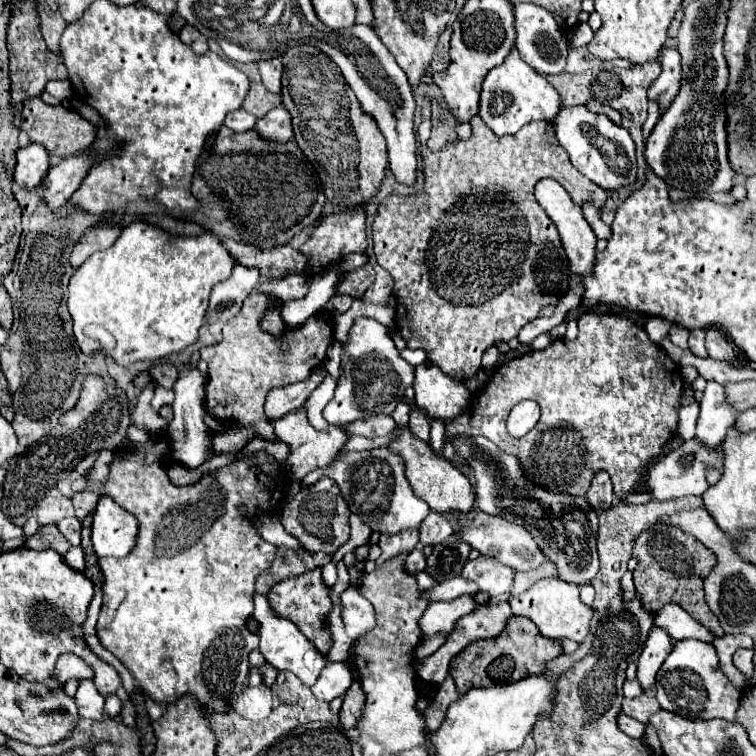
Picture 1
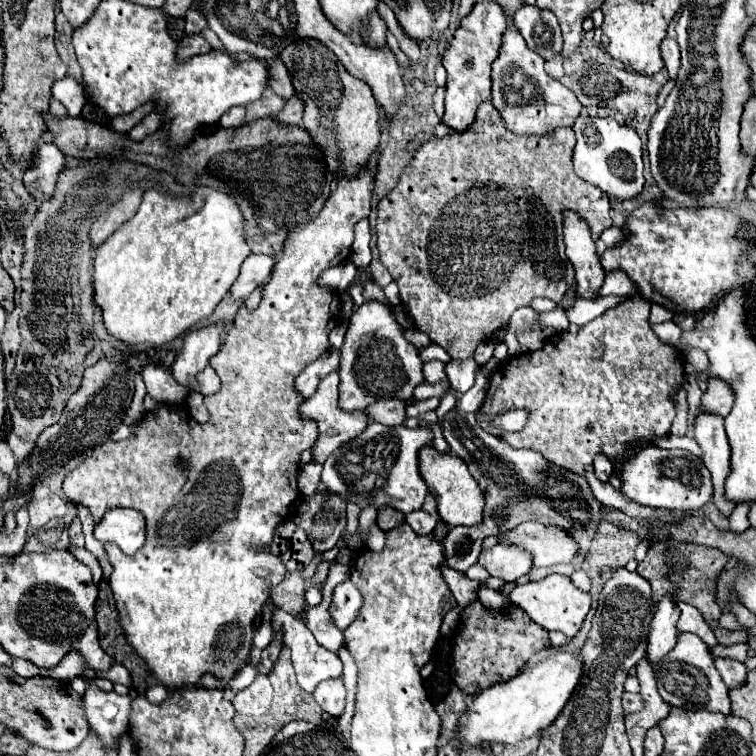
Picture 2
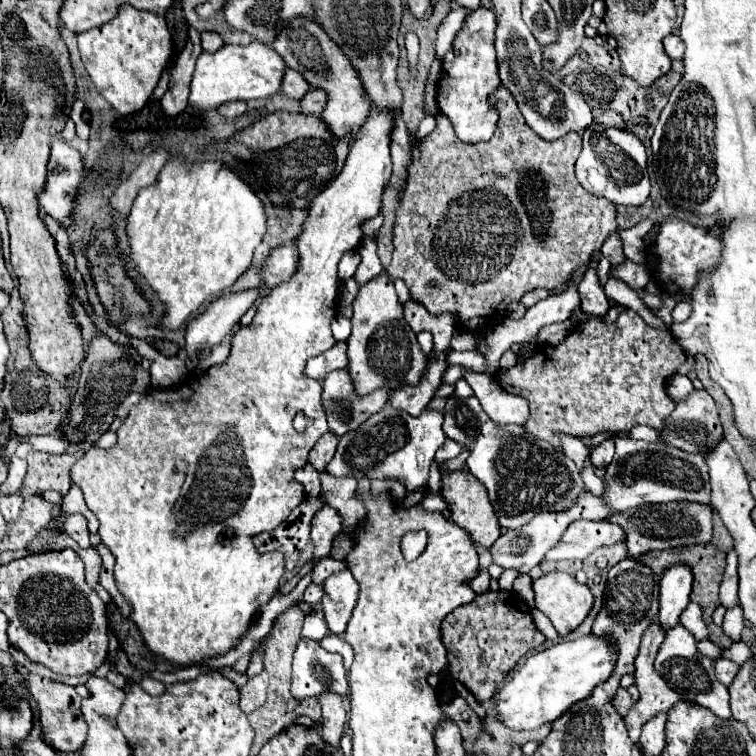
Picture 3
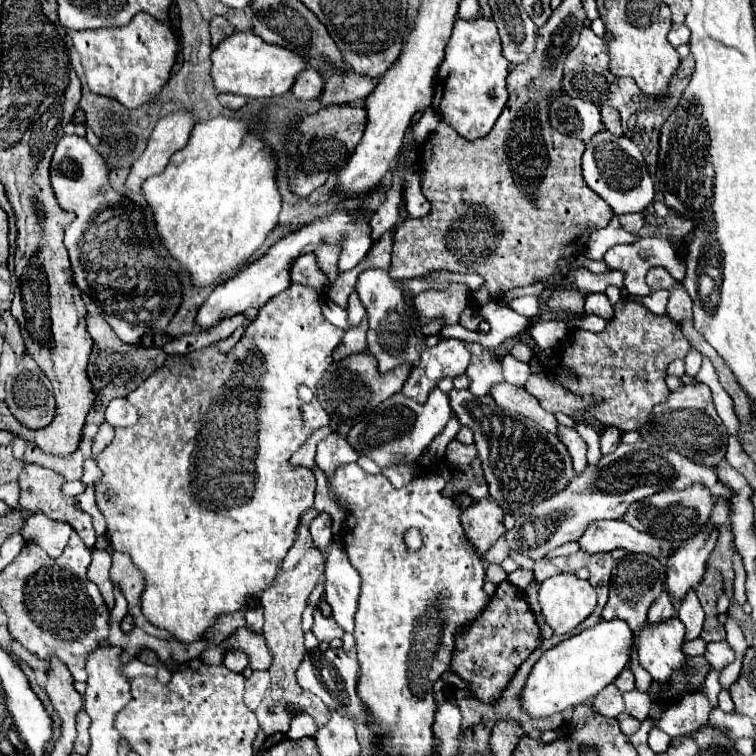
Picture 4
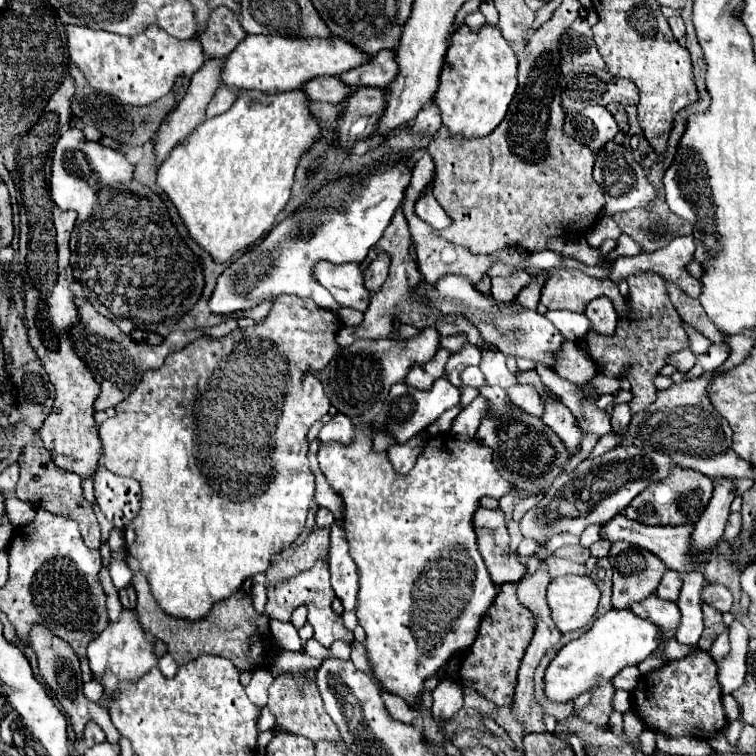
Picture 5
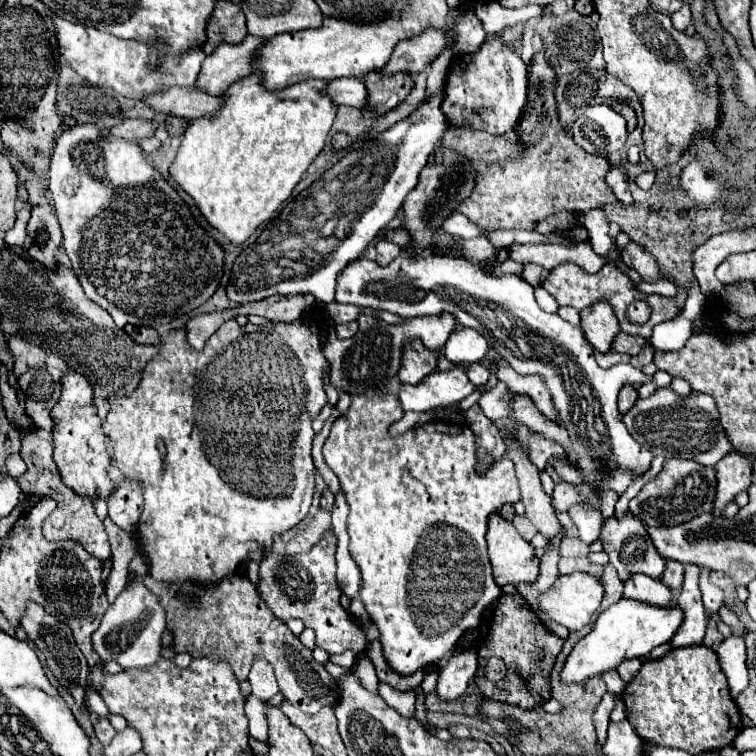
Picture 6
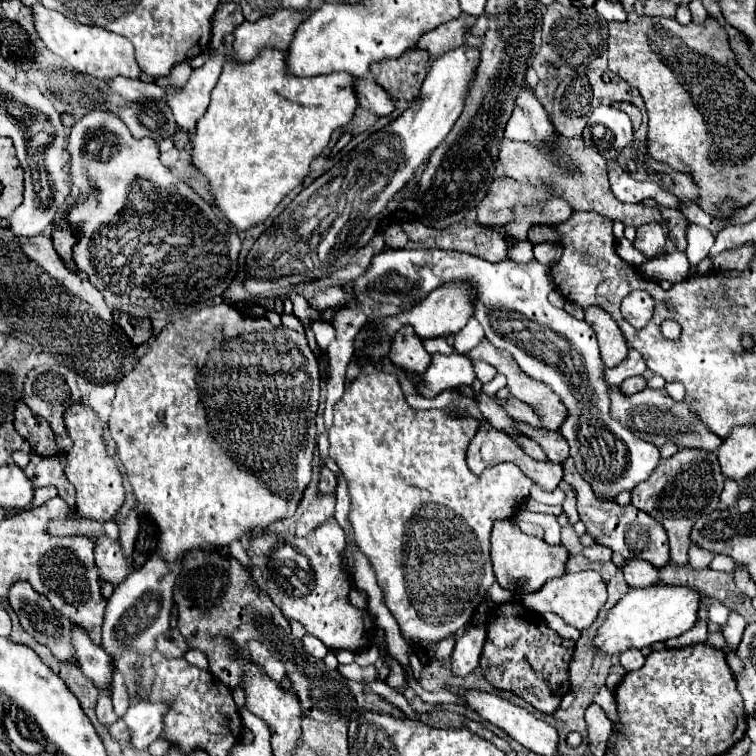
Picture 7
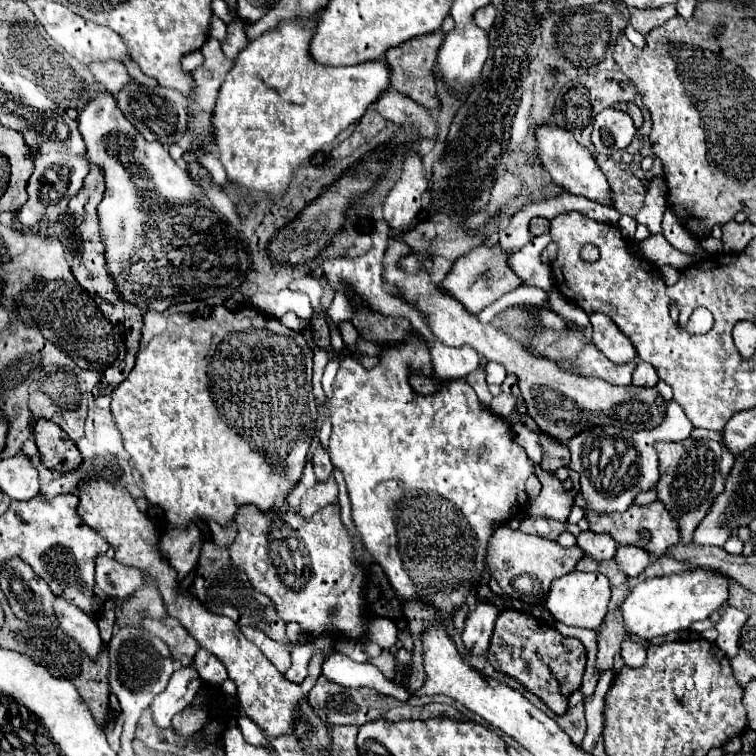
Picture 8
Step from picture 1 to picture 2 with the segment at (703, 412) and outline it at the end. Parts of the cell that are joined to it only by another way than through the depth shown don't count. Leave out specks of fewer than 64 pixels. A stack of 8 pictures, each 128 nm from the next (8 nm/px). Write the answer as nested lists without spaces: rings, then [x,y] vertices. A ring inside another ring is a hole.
[[[700,414],[694,428],[694,438],[702,448],[702,462],[712,472],[714,500],[724,516],[730,516],[736,504],[728,502],[724,482],[730,474],[730,444],[724,430],[724,420],[716,414]]]

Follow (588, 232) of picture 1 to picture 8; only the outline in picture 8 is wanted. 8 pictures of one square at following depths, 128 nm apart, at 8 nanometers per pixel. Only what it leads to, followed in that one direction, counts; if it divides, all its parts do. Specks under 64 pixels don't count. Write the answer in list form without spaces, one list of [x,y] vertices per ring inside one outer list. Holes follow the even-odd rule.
[[[592,314],[590,322],[592,322],[592,342],[598,346],[598,350],[604,352],[606,358],[618,364],[634,362],[636,358],[634,344],[606,314]]]

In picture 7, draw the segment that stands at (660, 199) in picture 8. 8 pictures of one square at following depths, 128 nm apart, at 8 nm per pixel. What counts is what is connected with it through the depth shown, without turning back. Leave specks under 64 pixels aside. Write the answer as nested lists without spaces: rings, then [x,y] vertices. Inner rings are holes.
[[[646,224],[638,228],[634,246],[642,250],[646,256],[654,256],[660,248],[666,246],[666,234],[658,224]]]

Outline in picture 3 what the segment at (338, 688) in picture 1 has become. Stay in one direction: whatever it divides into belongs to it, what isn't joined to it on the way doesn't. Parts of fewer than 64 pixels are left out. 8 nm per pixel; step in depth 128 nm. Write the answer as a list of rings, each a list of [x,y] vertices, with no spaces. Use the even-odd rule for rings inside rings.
[[[324,692],[320,696],[322,720],[320,720],[320,736],[332,748],[340,748],[340,738],[348,726],[348,712],[344,700],[334,692]]]

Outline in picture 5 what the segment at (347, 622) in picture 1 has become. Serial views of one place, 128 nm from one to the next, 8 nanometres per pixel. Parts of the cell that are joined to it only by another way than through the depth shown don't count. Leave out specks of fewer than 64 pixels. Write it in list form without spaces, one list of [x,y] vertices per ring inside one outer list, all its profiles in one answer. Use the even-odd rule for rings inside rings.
[[[334,522],[330,528],[330,572],[332,572],[332,588],[336,596],[342,600],[344,610],[356,608],[356,594],[358,594],[358,568],[348,554],[346,534],[340,522]]]

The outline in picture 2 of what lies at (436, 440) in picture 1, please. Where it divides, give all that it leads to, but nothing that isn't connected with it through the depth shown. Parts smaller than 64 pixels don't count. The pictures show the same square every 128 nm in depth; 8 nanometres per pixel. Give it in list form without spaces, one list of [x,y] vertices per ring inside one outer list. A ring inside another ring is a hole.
[[[450,392],[450,394],[446,394],[446,396],[442,396],[442,400],[440,400],[440,406],[436,408],[436,412],[438,412],[438,418],[442,420],[444,418],[444,414],[448,412],[448,410],[452,410],[452,406],[456,404],[456,394],[454,392]]]

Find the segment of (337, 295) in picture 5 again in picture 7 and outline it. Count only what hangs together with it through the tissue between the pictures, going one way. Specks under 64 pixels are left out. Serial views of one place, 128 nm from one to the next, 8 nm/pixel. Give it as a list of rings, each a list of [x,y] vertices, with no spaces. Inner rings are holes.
[[[402,248],[402,250],[384,250],[372,260],[372,266],[366,270],[364,276],[360,276],[356,282],[352,282],[354,294],[368,296],[374,302],[390,302],[394,306],[412,304],[424,300],[434,288],[442,286],[450,280],[470,280],[476,286],[478,298],[476,298],[476,312],[474,318],[482,324],[486,338],[500,350],[508,350],[518,366],[532,378],[538,378],[546,382],[566,404],[568,418],[564,420],[560,434],[566,438],[570,446],[570,456],[576,460],[576,472],[592,486],[594,494],[602,500],[614,500],[620,492],[632,490],[636,484],[650,478],[652,470],[658,466],[660,450],[652,444],[645,442],[635,434],[626,430],[618,420],[614,420],[610,412],[610,398],[608,390],[610,384],[602,378],[604,364],[600,360],[598,342],[594,336],[594,330],[588,322],[576,320],[568,312],[552,306],[548,302],[548,290],[554,288],[550,270],[542,266],[538,260],[530,260],[528,264],[520,264],[514,260],[502,260],[502,262],[488,262],[478,256],[470,256],[456,250],[438,250],[438,248]],[[640,464],[646,464],[646,470],[640,470]]]

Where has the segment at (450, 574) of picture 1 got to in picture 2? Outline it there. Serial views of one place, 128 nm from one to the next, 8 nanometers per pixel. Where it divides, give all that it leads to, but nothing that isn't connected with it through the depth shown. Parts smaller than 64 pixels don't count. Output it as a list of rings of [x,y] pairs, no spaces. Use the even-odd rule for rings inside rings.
[[[478,372],[476,384],[458,398],[456,406],[442,420],[444,438],[450,444],[452,454],[460,456],[468,464],[470,474],[482,486],[486,496],[482,524],[470,528],[456,526],[446,534],[444,538],[446,566],[466,572],[468,566],[478,560],[480,552],[476,548],[478,538],[500,534],[500,522],[528,522],[528,520],[566,528],[568,534],[580,544],[578,558],[586,558],[594,532],[602,520],[600,502],[592,496],[588,482],[580,474],[570,474],[570,470],[550,466],[550,462],[546,462],[542,454],[538,454],[536,450],[512,448],[508,442],[502,442],[502,438],[496,438],[478,426],[478,410],[482,408],[482,402],[486,398],[488,380],[490,378],[486,374]]]

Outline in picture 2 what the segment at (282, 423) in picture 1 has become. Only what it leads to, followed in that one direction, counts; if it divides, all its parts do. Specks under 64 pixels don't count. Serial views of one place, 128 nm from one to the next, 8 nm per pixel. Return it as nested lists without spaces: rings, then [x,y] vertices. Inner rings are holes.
[[[338,372],[328,374],[314,396],[310,396],[302,406],[300,412],[304,418],[312,418],[318,422],[318,442],[314,444],[312,452],[314,452],[314,462],[324,462],[338,446],[342,446],[344,442],[356,438],[366,426],[368,426],[368,418],[366,418],[366,410],[354,410],[354,412],[346,412],[346,410],[338,410],[338,384],[340,384],[340,376]]]

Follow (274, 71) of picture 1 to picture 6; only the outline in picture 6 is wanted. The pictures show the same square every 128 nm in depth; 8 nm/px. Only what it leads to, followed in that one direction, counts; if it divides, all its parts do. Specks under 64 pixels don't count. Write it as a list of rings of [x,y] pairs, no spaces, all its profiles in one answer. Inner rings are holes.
[[[342,77],[328,82],[328,92],[334,102],[354,106],[354,108],[366,108],[368,94],[366,86],[360,78]]]

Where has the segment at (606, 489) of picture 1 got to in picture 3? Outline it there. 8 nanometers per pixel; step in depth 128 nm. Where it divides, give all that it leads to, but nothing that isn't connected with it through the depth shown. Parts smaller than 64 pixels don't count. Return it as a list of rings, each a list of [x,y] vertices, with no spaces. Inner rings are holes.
[[[606,438],[606,440],[604,440],[600,446],[596,446],[596,448],[592,450],[592,454],[590,454],[592,464],[598,466],[598,468],[608,466],[610,460],[612,460],[612,456],[614,456],[614,440],[612,440],[612,438]]]

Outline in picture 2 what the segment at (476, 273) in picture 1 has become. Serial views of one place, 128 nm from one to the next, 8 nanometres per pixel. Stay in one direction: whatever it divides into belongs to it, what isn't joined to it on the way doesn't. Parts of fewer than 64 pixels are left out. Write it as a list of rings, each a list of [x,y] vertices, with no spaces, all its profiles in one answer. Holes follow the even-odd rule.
[[[486,100],[478,106],[478,118],[476,118],[476,124],[472,130],[468,130],[466,134],[450,132],[442,138],[432,136],[428,142],[424,142],[420,146],[420,150],[412,156],[410,164],[404,168],[404,174],[400,176],[398,186],[380,200],[378,224],[376,224],[380,258],[382,258],[384,266],[390,270],[392,278],[396,280],[396,284],[400,288],[402,304],[408,308],[410,316],[414,318],[416,328],[420,332],[426,332],[434,344],[446,348],[452,358],[460,358],[460,360],[470,358],[480,342],[490,340],[492,334],[496,334],[498,330],[504,330],[508,326],[508,320],[514,314],[514,310],[518,310],[520,306],[530,306],[530,302],[536,296],[544,296],[544,298],[550,298],[554,302],[560,302],[562,296],[566,294],[566,290],[576,282],[574,280],[574,266],[564,254],[564,242],[562,242],[564,216],[562,216],[562,212],[574,210],[580,218],[584,218],[590,224],[590,232],[592,232],[594,240],[600,238],[604,228],[612,226],[610,198],[606,194],[602,194],[602,190],[598,190],[596,186],[584,182],[582,178],[578,178],[574,174],[572,152],[574,152],[574,130],[572,128],[558,128],[546,136],[516,136],[514,132],[506,130],[502,116],[494,108],[494,104],[490,100]]]

